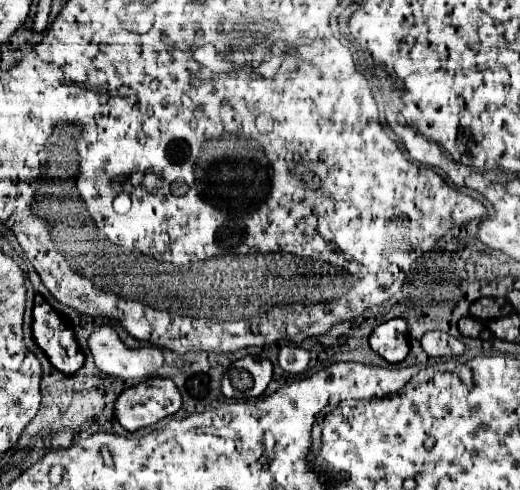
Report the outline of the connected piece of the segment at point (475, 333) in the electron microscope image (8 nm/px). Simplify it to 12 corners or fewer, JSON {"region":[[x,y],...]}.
{"region":[[471,317],[457,327],[463,337],[478,338],[482,324]]}

